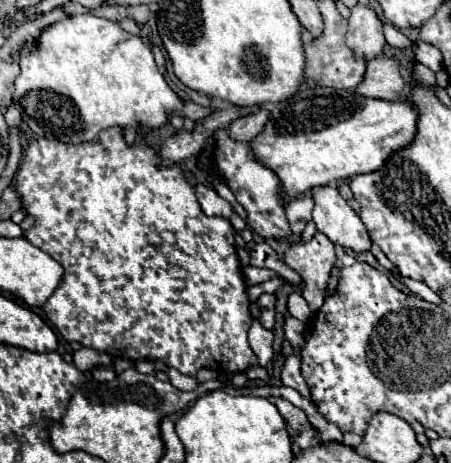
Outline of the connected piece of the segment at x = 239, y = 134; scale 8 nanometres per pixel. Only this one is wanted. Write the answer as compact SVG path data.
M261 108L257 114L233 120L229 124L229 138L237 140L237 142L249 142L249 140L253 140L263 130L267 118L269 118L269 112L265 108Z

